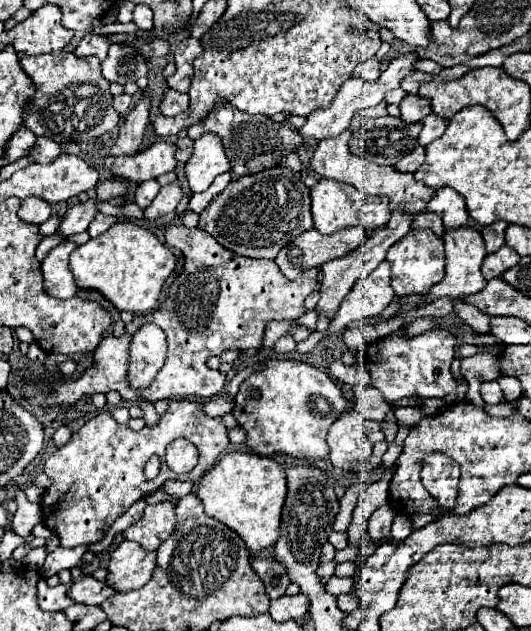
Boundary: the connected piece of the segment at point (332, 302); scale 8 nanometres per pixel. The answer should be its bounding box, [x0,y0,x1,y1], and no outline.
[315,212,413,320]

